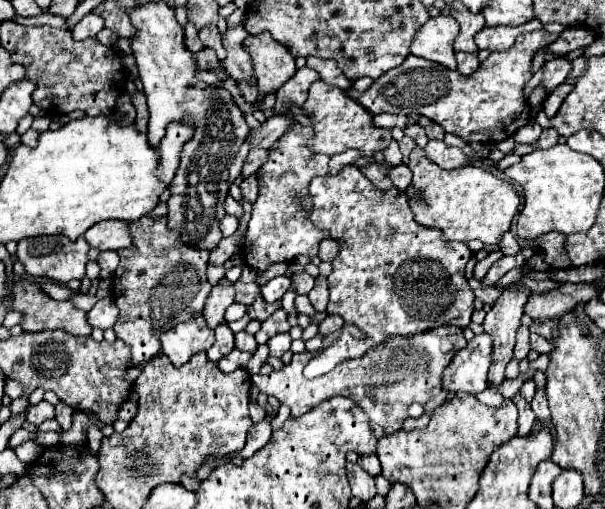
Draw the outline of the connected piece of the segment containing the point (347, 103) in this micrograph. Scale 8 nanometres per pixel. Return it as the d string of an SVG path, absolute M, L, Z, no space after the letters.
M317 80L311 84L309 100L303 108L311 114L315 130L315 140L311 140L309 146L319 154L337 154L349 148L357 148L363 156L373 156L377 150L385 150L391 142L391 130L373 126L373 114L365 110L357 100L353 100L349 90Z

